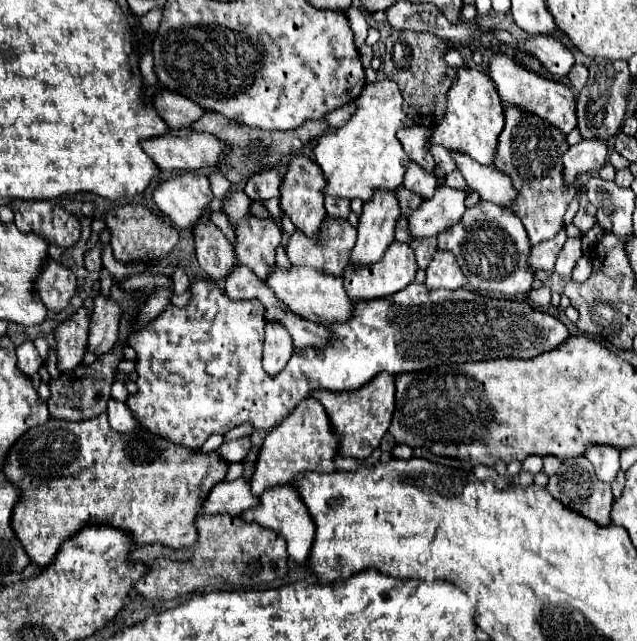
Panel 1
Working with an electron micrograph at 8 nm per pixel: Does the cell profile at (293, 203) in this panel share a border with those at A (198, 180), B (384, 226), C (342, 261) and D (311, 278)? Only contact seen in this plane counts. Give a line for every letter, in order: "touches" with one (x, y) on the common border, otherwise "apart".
A: apart
B: apart
C: touches (316, 233)
D: apart

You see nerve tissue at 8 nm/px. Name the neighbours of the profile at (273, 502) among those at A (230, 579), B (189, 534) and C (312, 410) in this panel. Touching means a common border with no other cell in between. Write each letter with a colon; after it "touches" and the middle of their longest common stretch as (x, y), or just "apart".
A: touches (276, 532)
B: apart
C: touches (275, 486)

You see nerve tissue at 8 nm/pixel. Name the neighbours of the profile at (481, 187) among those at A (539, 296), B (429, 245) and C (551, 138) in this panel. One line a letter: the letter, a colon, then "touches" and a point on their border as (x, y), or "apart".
A: apart
B: apart
C: touches (511, 181)

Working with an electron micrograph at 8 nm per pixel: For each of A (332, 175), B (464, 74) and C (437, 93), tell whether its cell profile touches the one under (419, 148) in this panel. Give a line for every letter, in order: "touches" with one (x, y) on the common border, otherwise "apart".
A: touches (400, 141)
B: touches (429, 137)
C: touches (423, 125)

